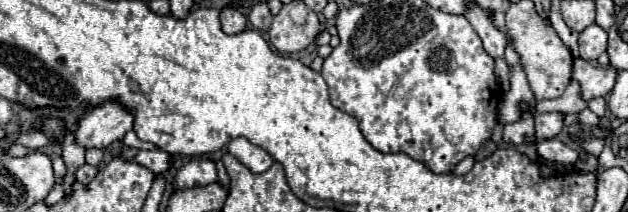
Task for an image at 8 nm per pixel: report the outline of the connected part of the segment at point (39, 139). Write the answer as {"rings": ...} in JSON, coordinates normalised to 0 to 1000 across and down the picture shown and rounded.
{"rings":[[[59,613],[59,623],[46,623],[46,632],[33,632],[27,651],[27,670],[37,679],[37,689],[43,689],[46,708],[59,708],[59,698],[78,689],[81,679],[81,651],[75,651],[75,632],[68,632],[68,623]]]}

